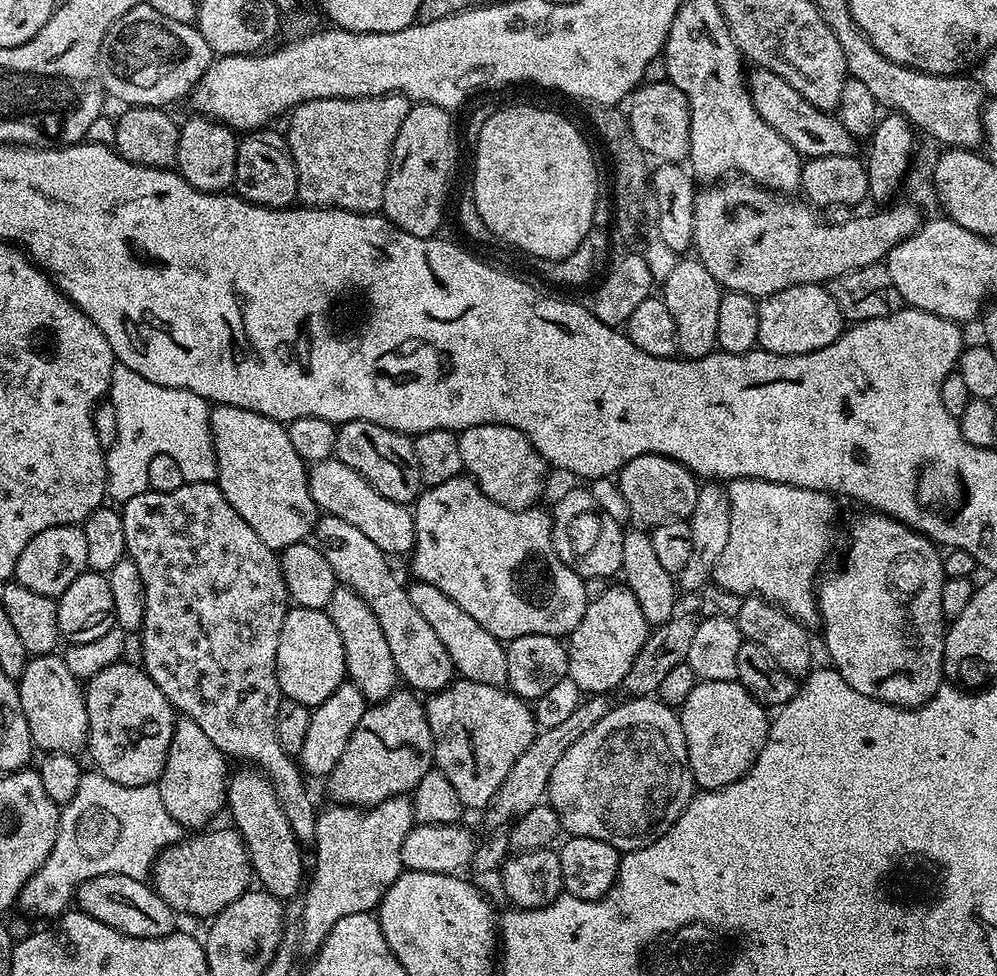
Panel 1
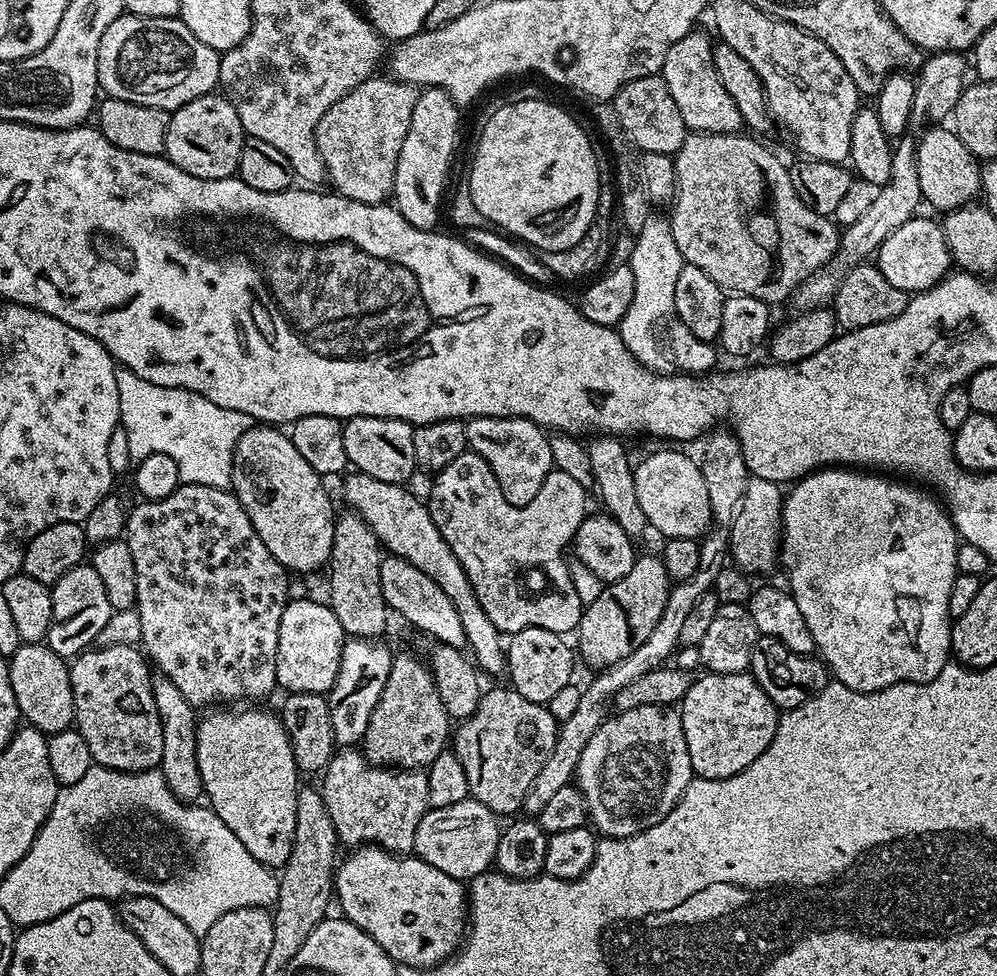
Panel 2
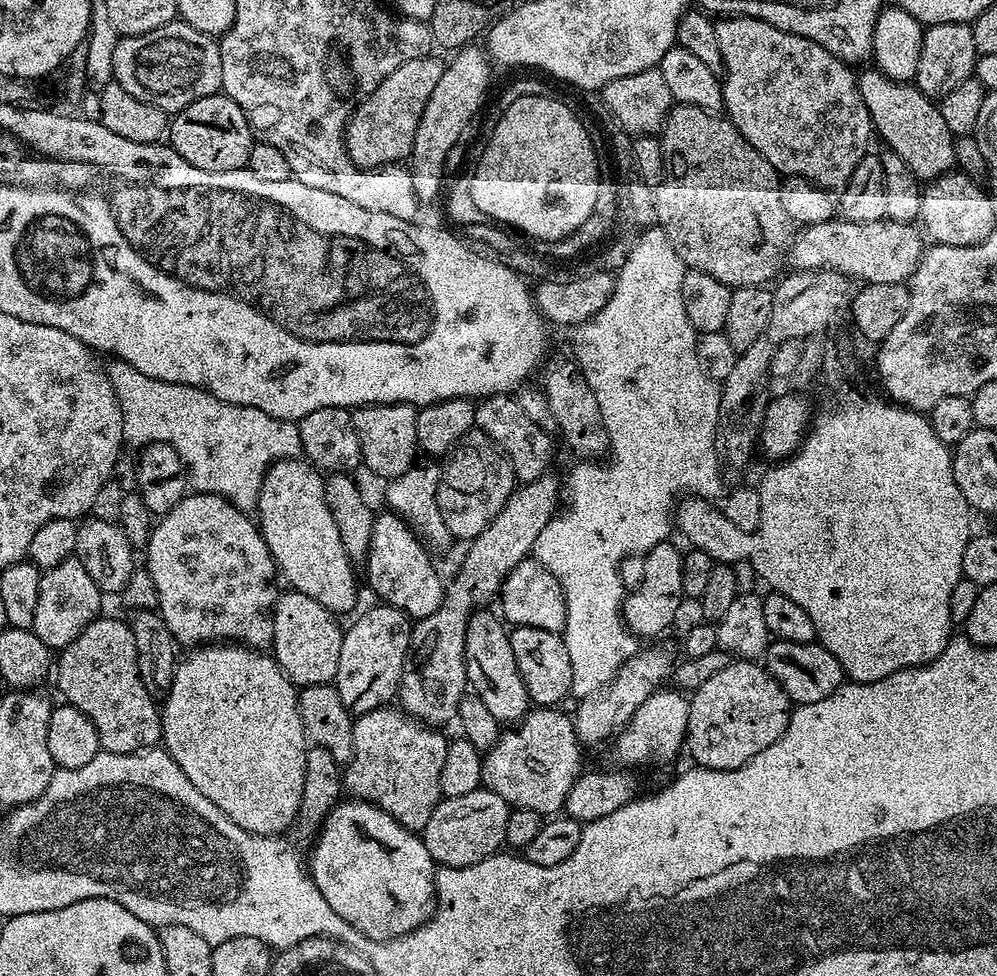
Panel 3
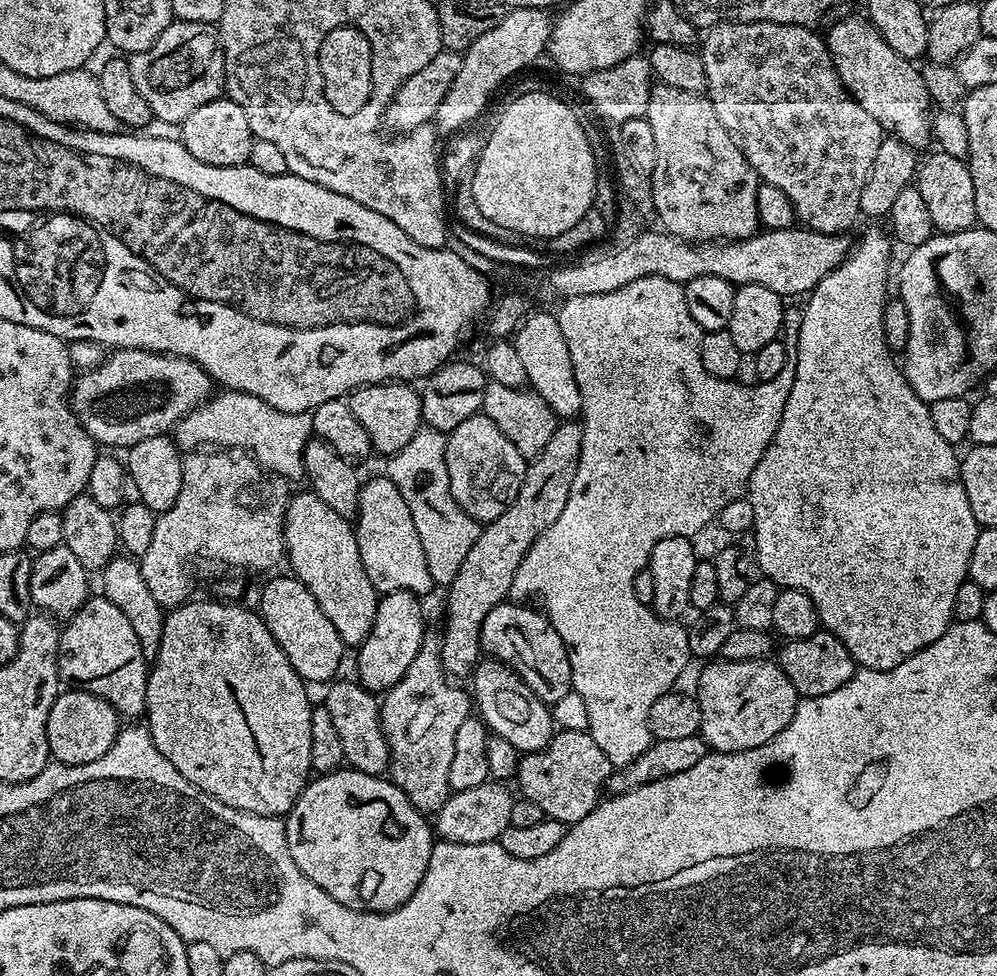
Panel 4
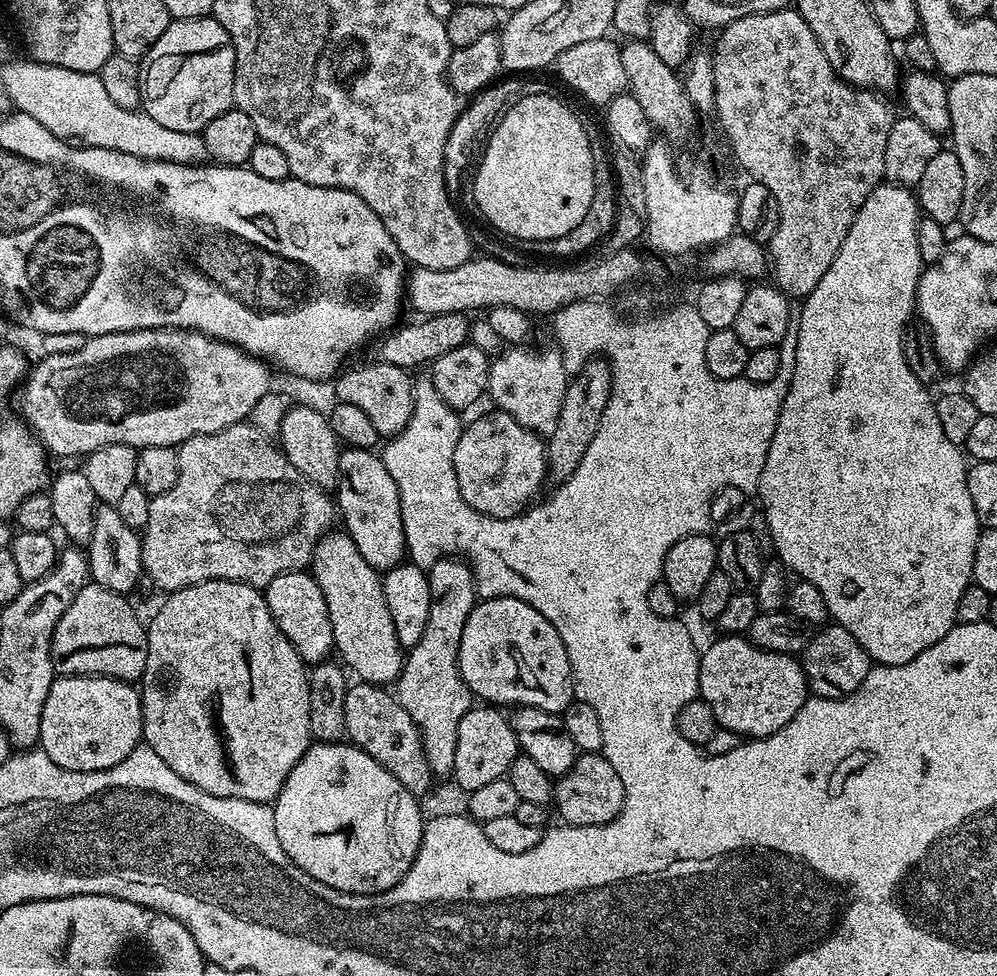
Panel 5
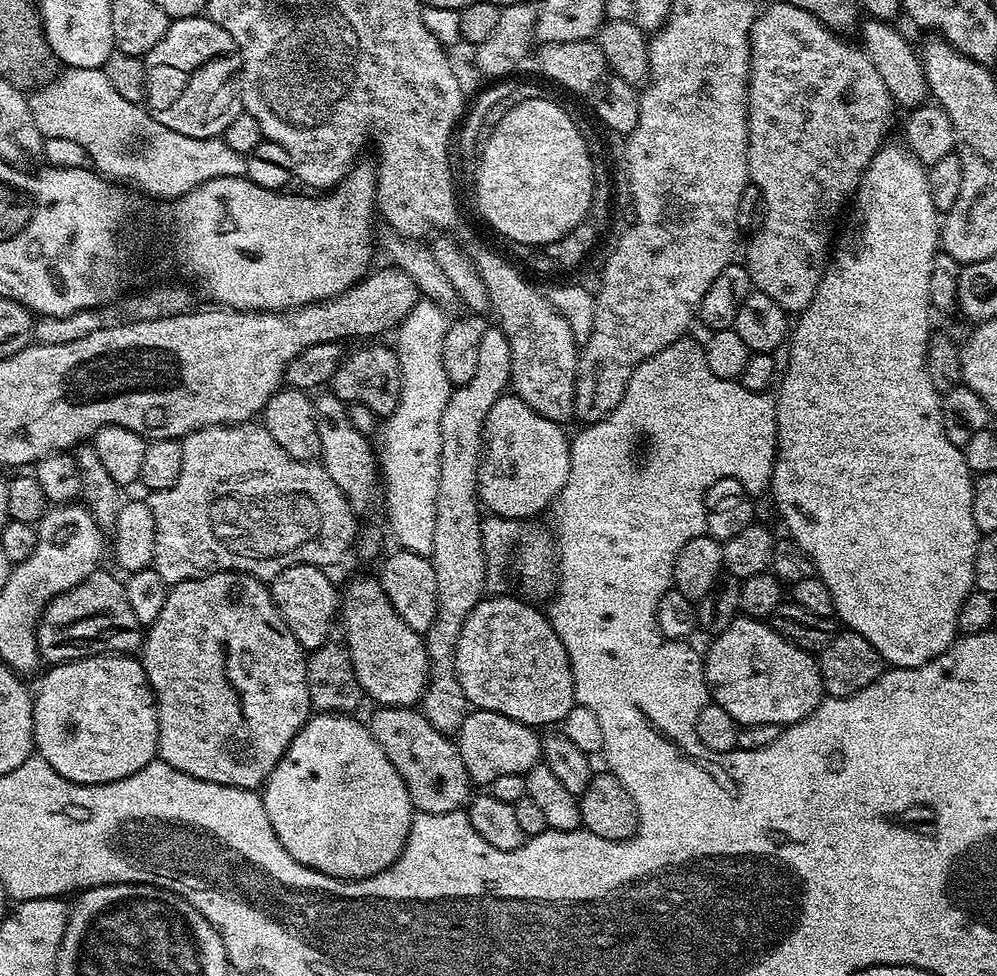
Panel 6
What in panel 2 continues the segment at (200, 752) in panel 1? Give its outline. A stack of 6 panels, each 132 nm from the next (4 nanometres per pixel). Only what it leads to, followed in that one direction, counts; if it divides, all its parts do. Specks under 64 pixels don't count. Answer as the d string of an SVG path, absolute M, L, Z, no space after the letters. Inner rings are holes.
M157 671L151 673L151 678L154 706L158 706L158 718L162 722L162 759L158 771L166 778L166 786L170 786L176 799L185 802L199 801L204 787L196 761L197 709L190 702L186 702L182 690L178 690L178 686L170 682L170 678Z

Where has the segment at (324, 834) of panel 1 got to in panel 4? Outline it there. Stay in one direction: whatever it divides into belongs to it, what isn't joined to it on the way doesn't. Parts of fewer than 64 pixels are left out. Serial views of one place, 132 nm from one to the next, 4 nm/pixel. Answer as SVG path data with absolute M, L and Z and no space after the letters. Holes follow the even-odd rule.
M425 631L424 641L410 662L410 670L398 683L383 693L380 706L380 725L388 740L390 779L410 798L419 812L435 814L448 801L450 762L454 758L454 737L462 722L473 711L469 693L459 688L444 670L440 661L441 637Z

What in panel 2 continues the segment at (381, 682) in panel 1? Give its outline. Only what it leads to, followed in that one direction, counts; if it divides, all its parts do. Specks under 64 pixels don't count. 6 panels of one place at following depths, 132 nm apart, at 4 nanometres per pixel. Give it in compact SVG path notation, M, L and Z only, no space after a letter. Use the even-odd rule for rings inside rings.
M341 511L334 526L334 546L330 561L332 573L328 576L326 603L331 608L334 618L342 622L342 630L349 637L380 638L388 628L390 609L382 594L381 559L382 549L370 525L354 511Z

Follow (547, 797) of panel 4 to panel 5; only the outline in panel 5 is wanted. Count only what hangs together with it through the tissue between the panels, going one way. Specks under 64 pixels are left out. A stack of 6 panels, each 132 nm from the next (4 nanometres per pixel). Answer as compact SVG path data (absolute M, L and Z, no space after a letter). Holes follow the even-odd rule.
M600 752L577 755L572 769L559 777L554 784L554 808L560 811L565 825L598 826L608 824L622 810L624 787L614 766Z

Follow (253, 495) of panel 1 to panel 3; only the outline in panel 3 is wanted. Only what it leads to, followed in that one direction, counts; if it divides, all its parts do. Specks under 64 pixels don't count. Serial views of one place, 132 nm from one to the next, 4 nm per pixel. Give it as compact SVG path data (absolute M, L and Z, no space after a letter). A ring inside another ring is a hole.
M303 459L273 460L264 474L256 499L255 515L279 575L283 579L285 576L295 591L314 598L314 602L318 602L329 612L341 614L340 612L350 611L356 604L356 576L352 573L354 561L348 557L346 546L342 546L338 526L334 526L334 514L330 514L330 506L326 506L324 482L325 477Z

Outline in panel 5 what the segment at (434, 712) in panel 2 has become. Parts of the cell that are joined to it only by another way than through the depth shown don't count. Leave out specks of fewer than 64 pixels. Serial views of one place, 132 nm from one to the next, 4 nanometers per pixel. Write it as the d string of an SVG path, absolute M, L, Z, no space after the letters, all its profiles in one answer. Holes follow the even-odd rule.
M603 359L588 361L569 379L566 398L562 402L562 414L558 414L558 426L554 426L554 434L546 437L547 475L551 479L553 476L556 482L568 480L578 462L582 462L582 454L586 454L590 442L594 442L594 434L602 422L602 414L611 393L612 370Z

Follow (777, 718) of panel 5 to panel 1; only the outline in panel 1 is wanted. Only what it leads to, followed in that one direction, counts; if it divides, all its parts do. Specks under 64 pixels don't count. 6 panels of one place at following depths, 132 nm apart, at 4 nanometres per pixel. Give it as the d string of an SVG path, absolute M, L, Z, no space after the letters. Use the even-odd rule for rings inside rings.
M701 680L690 690L690 698L680 705L678 715L686 738L688 765L695 787L700 790L721 788L738 782L752 768L762 746L768 741L770 716L736 680Z

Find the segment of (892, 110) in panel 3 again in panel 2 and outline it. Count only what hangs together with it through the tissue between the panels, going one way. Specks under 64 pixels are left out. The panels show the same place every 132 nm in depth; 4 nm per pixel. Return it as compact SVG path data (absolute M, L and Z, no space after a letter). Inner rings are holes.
M929 126L923 129L916 140L916 157L918 186L922 186L922 200L927 207L929 204L940 214L947 214L964 204L973 203L980 196L981 161L962 144L951 127Z

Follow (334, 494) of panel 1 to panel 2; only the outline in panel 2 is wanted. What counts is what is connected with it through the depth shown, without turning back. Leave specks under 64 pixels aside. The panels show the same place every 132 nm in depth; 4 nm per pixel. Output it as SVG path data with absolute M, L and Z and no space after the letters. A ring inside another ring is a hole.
M352 470L343 480L344 500L348 503L345 505L370 525L381 549L408 560L410 566L418 566L418 570L422 570L426 578L438 582L438 586L442 586L442 594L446 594L446 598L454 602L454 610L458 610L458 618L462 618L464 639L467 647L472 647L470 656L477 669L484 674L489 672L492 676L503 677L506 672L506 644L502 634L496 629L494 622L490 622L486 610L482 610L482 602L478 602L478 594L474 594L474 586L466 578L462 562L454 558L454 550L450 550L438 526L434 526L434 518L427 503L421 497L419 500L414 493L407 492L409 489L405 485L378 482L378 478L370 478L370 474Z

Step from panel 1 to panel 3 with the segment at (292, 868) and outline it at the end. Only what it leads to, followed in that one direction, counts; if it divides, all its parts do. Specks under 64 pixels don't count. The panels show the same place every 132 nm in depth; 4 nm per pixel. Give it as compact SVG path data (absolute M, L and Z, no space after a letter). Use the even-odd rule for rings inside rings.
M208 642L203 646L196 646L191 649L188 657L181 659L176 665L176 673L172 679L172 685L168 695L163 697L160 708L160 730L162 733L162 744L166 751L182 766L182 774L218 806L228 817L242 830L259 836L279 836L287 833L296 823L296 815L302 802L302 782L306 770L306 754L310 747L308 735L304 733L302 718L298 710L298 688L292 683L290 677L280 669L279 664L267 651L257 650L235 642Z

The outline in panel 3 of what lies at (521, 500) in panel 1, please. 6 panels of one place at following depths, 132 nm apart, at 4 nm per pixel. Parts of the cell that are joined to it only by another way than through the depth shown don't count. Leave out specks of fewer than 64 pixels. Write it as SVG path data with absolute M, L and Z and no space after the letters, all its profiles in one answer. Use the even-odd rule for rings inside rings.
M511 395L485 396L479 401L476 404L476 428L485 432L496 443L496 447L504 453L514 470L517 481L537 480L539 476L549 471L548 463L552 460L553 437L544 432L542 426L537 426Z

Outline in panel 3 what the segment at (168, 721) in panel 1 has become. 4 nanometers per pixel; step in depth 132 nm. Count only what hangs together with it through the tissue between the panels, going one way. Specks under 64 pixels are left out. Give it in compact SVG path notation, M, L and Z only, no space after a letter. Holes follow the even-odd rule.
M97 618L64 648L54 660L56 684L67 703L72 704L98 730L101 749L114 754L140 752L159 745L160 708L157 701L142 686L138 674L138 650L134 650L134 634L127 623Z

